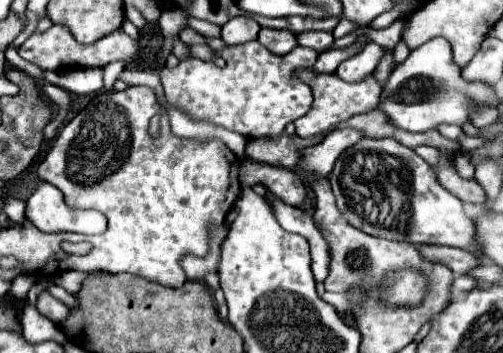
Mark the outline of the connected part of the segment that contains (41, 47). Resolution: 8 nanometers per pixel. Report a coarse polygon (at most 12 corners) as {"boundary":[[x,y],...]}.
{"boundary":[[66,26],[34,32],[24,60],[42,70],[104,68],[138,60],[120,30],[80,44]]}

